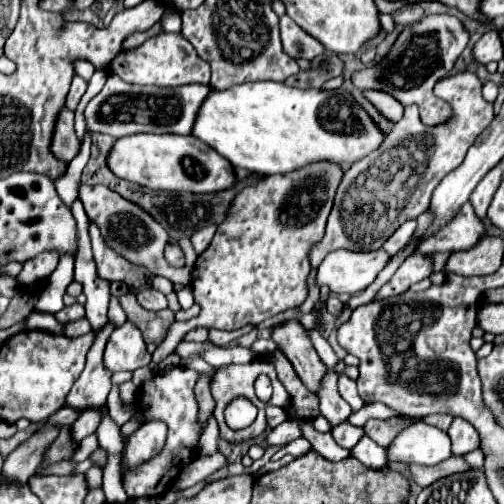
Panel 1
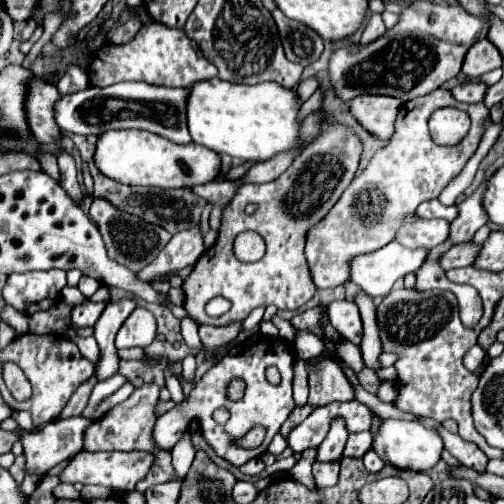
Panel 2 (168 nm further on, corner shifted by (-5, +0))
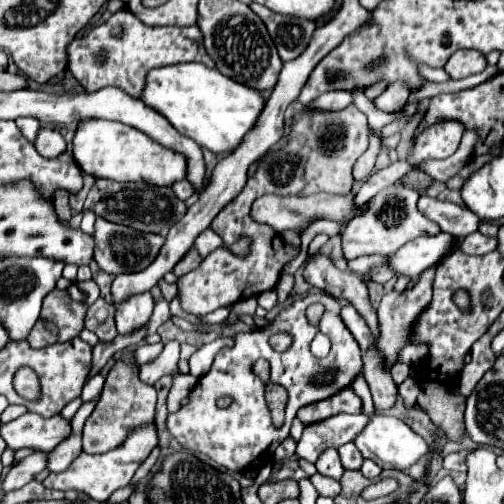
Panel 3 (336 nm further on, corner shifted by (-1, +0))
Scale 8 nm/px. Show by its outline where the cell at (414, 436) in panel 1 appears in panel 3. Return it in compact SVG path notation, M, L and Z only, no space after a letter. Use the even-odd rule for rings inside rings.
M373 415L363 431L353 439L353 443L365 459L373 459L381 469L407 469L429 451L425 439L419 437L405 421L387 415Z

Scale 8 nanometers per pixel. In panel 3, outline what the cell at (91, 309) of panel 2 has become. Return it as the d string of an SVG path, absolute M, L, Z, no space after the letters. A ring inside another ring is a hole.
M99 297L87 311L85 329L93 331L101 341L113 341L117 335L113 315L115 315L115 307Z

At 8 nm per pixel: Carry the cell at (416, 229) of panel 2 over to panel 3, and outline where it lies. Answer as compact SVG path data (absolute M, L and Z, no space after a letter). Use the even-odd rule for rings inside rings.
M399 183L387 187L387 189L379 191L375 197L371 197L367 203L367 209L361 215L357 215L355 219L351 219L341 233L343 255L347 257L347 261L363 257L363 255L375 255L375 253L377 255L393 255L397 249L401 249L409 241L413 241L415 237L441 233L437 223L433 223L431 219L425 219L425 215L419 213L417 199L419 199L417 191L405 189Z

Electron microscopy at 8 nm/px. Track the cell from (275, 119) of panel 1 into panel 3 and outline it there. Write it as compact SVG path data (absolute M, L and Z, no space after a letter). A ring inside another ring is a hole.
M177 63L149 71L141 101L145 101L145 105L153 111L159 111L159 115L163 115L181 135L213 153L233 151L255 125L265 105L259 91L235 83L217 69L209 69L201 63Z

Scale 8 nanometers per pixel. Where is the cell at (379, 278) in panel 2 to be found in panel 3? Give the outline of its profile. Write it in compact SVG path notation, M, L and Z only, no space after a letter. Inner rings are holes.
M439 233L433 237L417 237L403 245L393 257L391 267L399 275L417 277L425 269L431 269L439 265L445 257L449 257L453 251L459 249L459 239L449 233Z

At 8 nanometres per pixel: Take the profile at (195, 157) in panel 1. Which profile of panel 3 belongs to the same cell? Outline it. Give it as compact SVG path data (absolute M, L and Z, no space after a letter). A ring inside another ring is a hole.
M85 119L85 123L77 125L73 137L73 157L75 163L87 175L113 181L143 181L153 185L171 185L179 179L185 179L187 173L187 161L183 155L165 149L139 129L107 119Z

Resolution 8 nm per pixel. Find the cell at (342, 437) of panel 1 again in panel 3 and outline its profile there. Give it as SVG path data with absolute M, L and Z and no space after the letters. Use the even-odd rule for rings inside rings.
M353 443L341 445L339 447L339 457L341 457L341 463L343 463L345 469L355 471L355 469L361 469L361 465L363 465L363 457L361 457L361 453L357 451L357 447Z

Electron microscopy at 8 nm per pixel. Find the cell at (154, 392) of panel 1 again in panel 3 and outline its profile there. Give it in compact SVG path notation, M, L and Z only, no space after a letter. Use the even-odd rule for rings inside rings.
M153 423L135 427L129 431L127 439L121 443L121 447L115 447L113 451L101 453L101 455L91 455L91 453L81 453L65 471L61 473L49 473L49 477L43 481L45 487L49 489L59 489L59 491L69 491L75 489L79 493L89 495L95 501L107 501L109 495L125 485L129 485L131 477L139 469L139 465L149 457L149 453L157 445L157 431L153 431Z

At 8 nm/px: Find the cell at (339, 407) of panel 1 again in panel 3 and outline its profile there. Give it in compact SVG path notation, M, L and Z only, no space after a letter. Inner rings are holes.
M329 449L329 451L325 451L319 459L317 459L317 463L315 463L315 467L317 467L317 471L321 473L321 475L327 475L327 477L331 477L331 479L341 479L341 475L343 475L343 465L341 465L341 461L339 461L339 453L335 451L335 449Z

